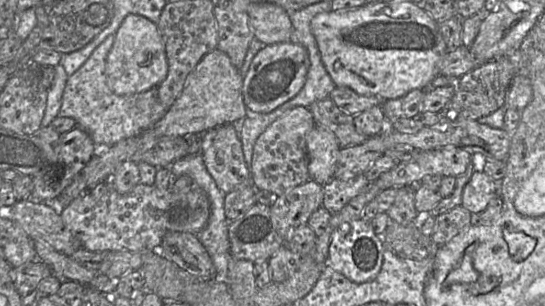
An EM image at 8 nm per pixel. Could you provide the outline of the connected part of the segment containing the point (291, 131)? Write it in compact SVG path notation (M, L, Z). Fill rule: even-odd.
M295 107L272 122L259 136L250 166L251 180L257 190L280 197L310 180L306 138L315 122L307 107Z

